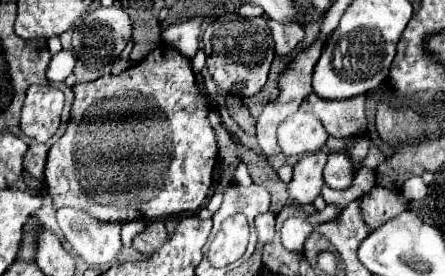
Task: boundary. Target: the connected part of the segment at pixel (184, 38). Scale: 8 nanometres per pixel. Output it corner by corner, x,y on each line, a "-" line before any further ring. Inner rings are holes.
194,17
188,21
176,21
162,27
162,41
178,49
186,59
192,59
198,51
198,33
208,17

